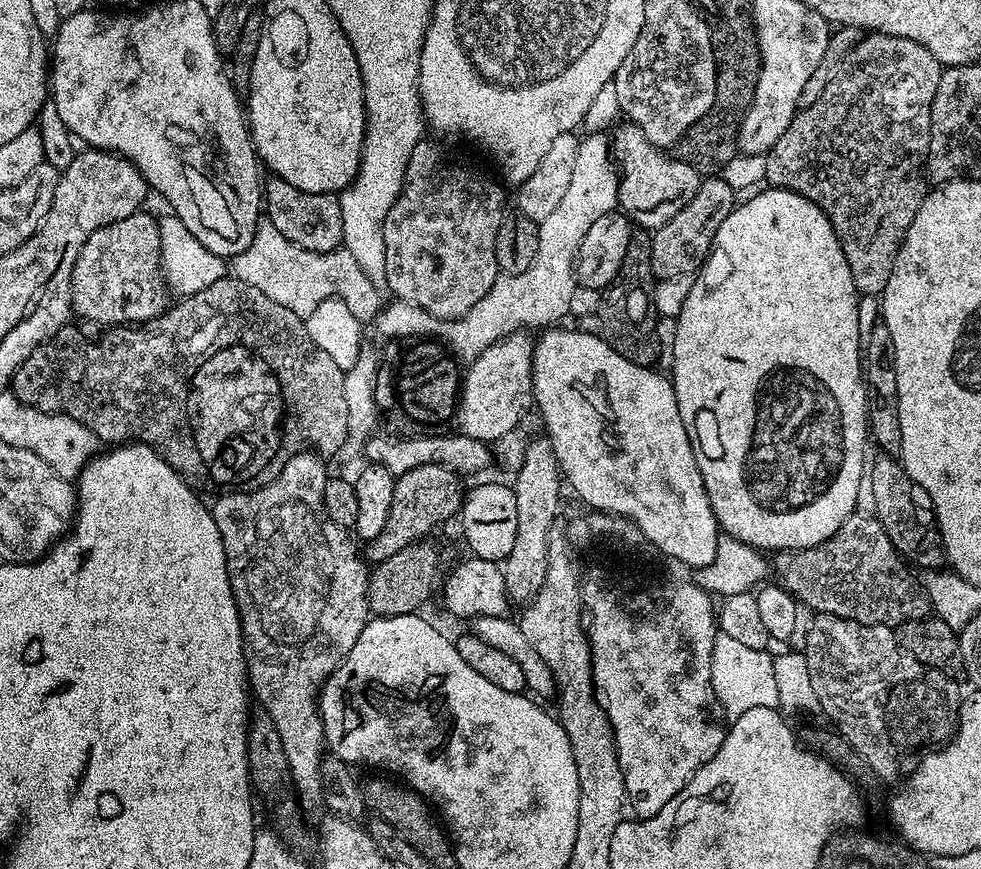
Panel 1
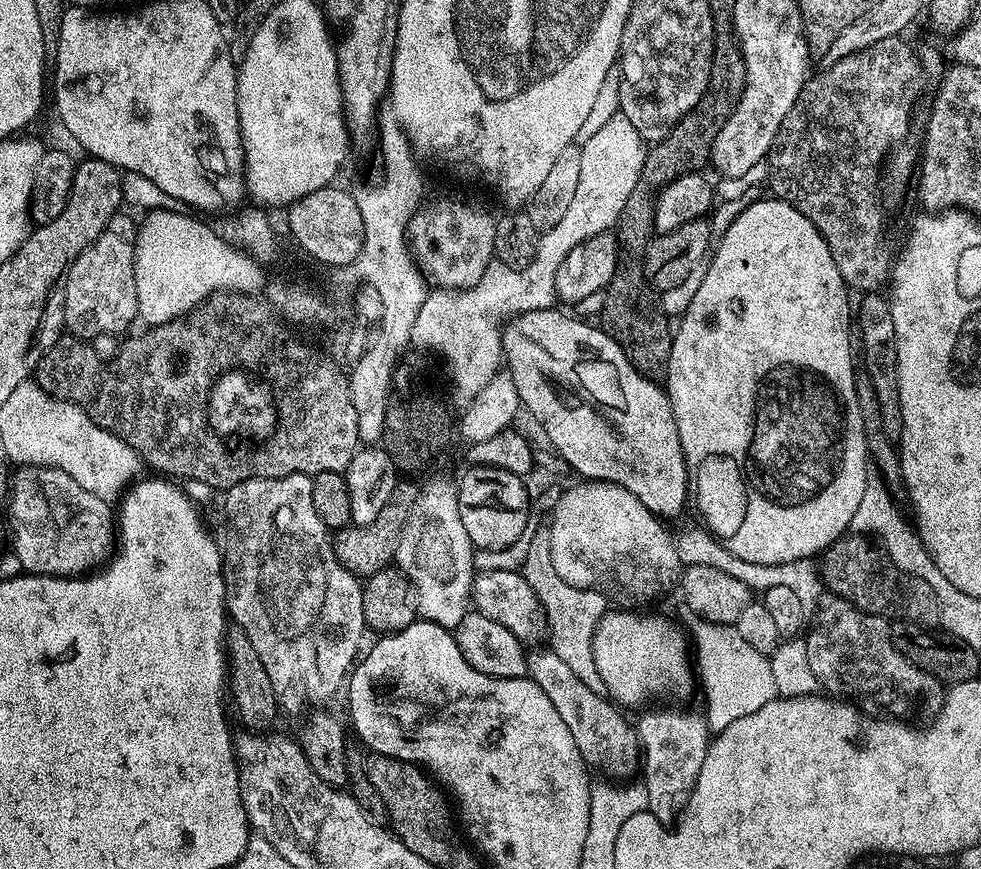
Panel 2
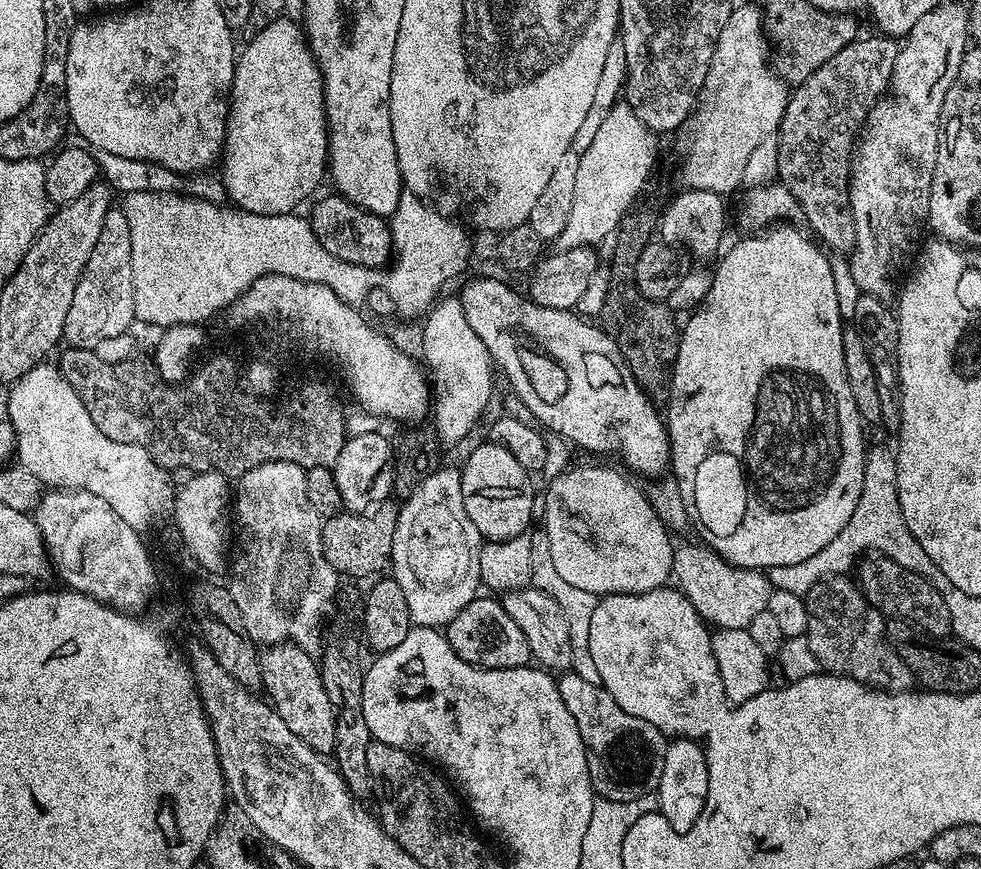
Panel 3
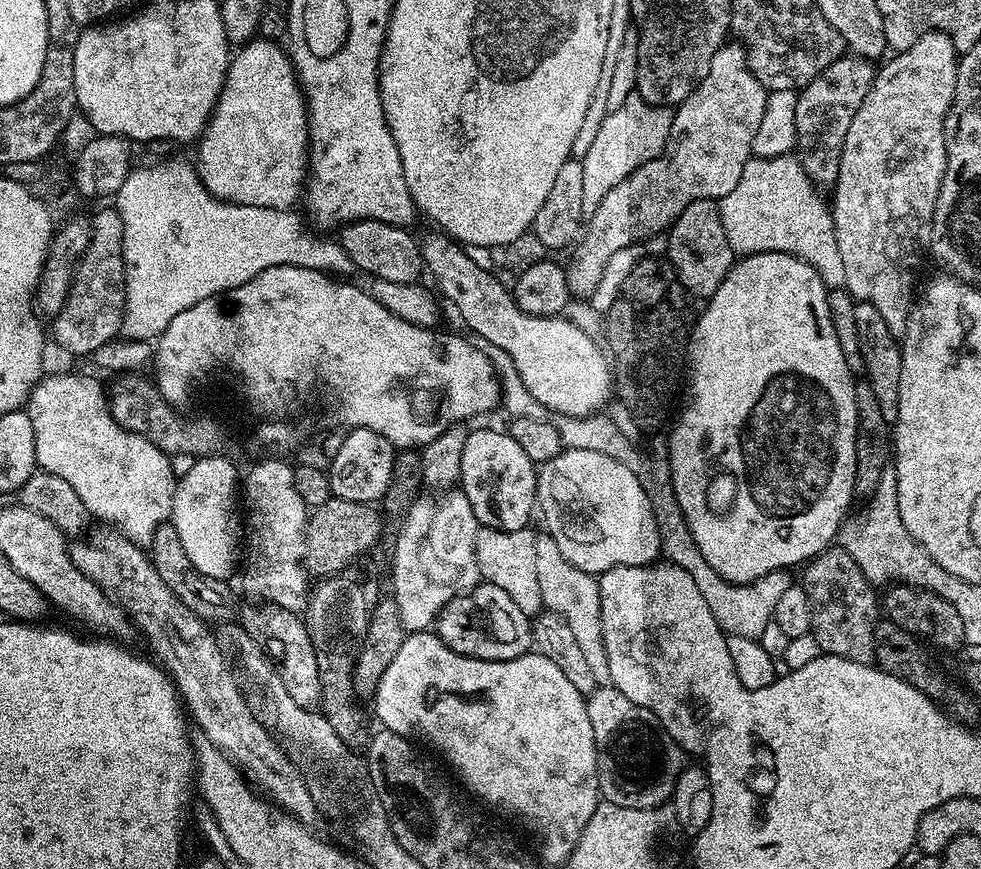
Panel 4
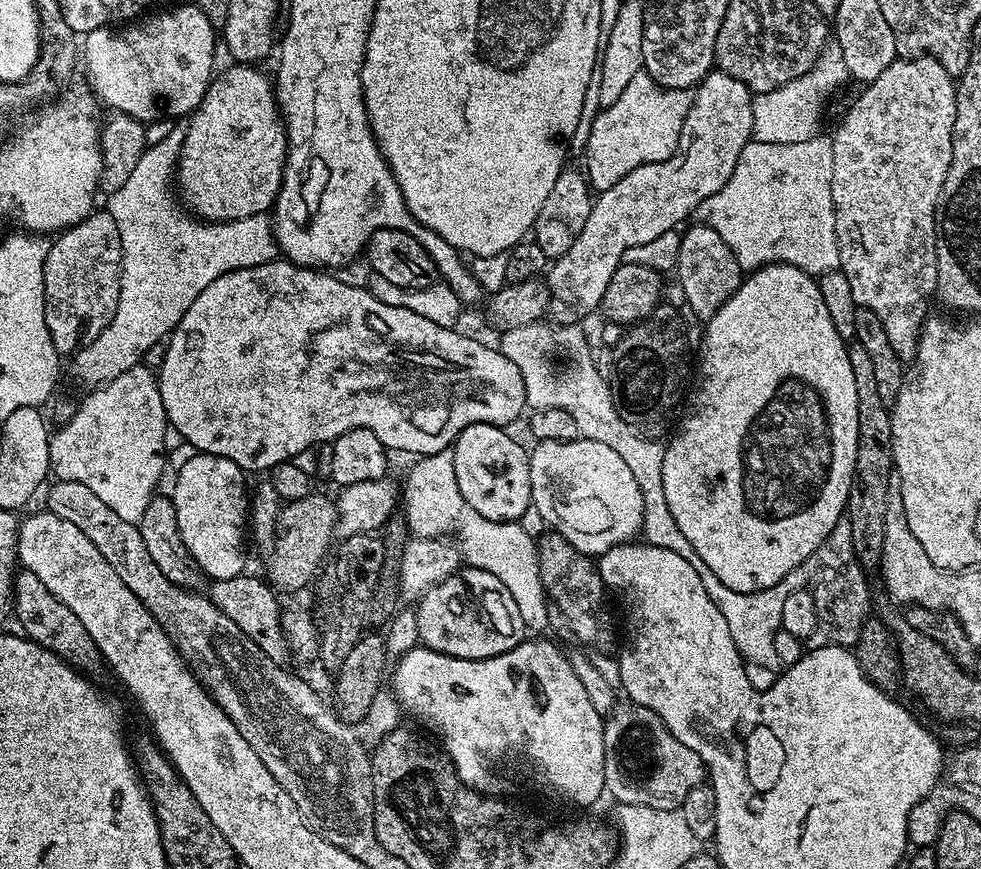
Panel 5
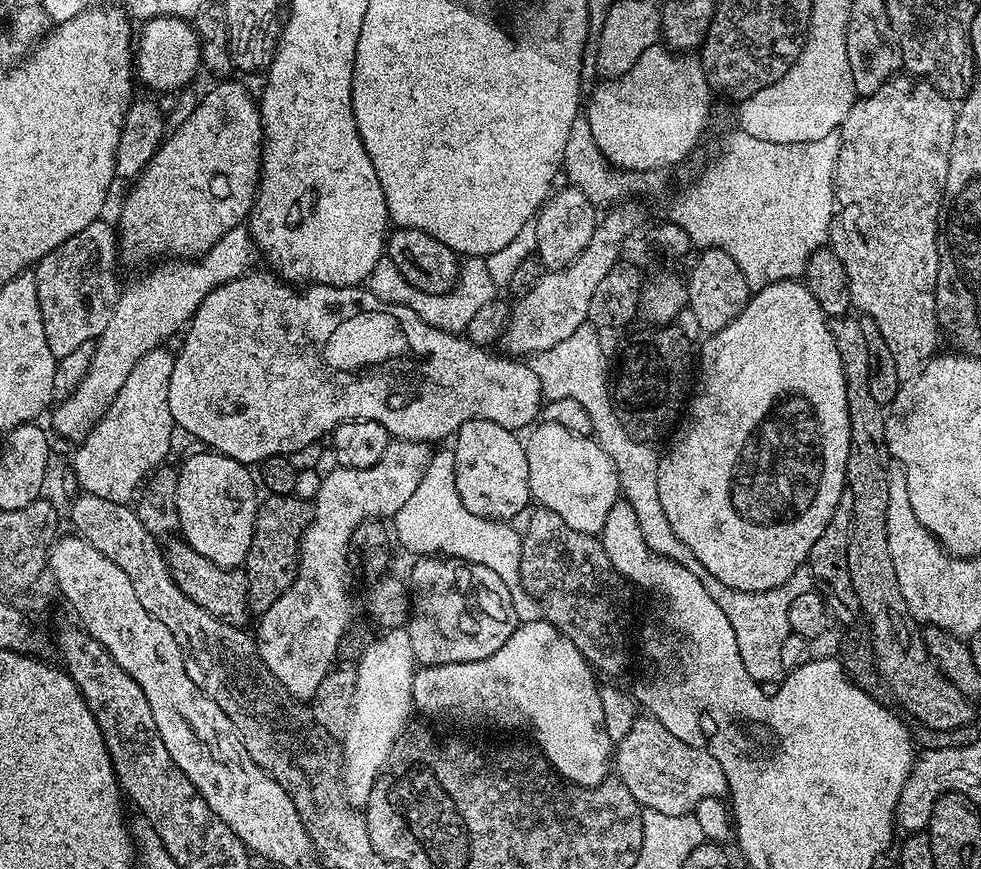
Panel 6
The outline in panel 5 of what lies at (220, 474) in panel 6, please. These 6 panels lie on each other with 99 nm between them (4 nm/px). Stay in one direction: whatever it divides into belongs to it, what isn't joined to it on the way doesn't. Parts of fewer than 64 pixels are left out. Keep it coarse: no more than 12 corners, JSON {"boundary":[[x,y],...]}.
{"boundary":[[192,454],[170,489],[209,581],[245,571],[250,492],[230,458]]}

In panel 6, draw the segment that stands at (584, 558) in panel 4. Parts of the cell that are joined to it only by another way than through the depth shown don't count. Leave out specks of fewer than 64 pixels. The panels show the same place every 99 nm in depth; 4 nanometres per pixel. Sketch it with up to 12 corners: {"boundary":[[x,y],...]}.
{"boundary":[[537,423],[528,490],[570,530],[599,534],[622,496],[595,439]]}

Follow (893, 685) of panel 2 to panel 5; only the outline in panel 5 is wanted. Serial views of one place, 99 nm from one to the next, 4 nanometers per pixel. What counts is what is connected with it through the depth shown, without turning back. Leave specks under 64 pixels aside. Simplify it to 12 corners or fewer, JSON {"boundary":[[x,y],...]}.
{"boundary":[[841,518],[802,565],[819,623],[859,645],[872,592]]}

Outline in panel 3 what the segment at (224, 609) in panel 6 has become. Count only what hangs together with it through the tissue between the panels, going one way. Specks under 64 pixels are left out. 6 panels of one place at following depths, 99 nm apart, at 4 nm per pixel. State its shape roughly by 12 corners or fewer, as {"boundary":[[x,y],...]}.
{"boundary":[[297,644],[260,652],[278,718],[321,756],[336,707],[319,663]]}

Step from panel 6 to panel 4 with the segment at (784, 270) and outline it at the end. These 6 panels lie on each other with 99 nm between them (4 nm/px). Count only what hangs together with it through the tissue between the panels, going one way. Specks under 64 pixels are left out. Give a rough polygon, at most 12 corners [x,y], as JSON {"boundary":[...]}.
{"boundary":[[792,154],[750,158],[719,200],[737,257],[846,270],[827,201]]}

